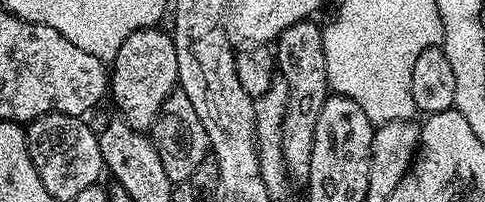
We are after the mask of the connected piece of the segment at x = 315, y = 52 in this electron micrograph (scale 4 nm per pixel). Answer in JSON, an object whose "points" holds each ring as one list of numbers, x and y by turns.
{"points":[[312,19,301,20,295,22,293,26,288,26,287,29,283,30,278,38,275,40,275,68,279,75,283,78,283,82,287,82,287,108,283,114,283,126,281,134,281,145,283,146,283,162,285,163,285,174,289,177,290,181,294,185,301,184,301,186,308,185,309,175,311,174,311,150,315,150,315,122,319,118,319,110,323,110,326,100,329,99,331,91,329,89,328,78,327,78,327,65,324,57,324,46,322,29,313,25]]}

